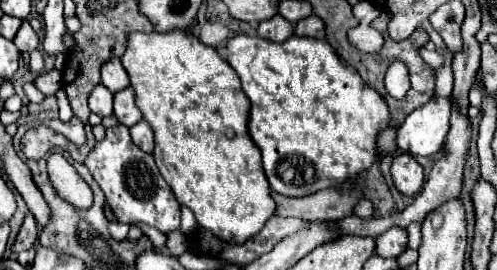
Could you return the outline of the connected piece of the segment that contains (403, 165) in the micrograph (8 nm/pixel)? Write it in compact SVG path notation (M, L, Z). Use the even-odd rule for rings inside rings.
M407 153L395 155L391 163L391 177L397 191L409 197L417 195L423 187L423 167L415 161L413 155L407 155Z

